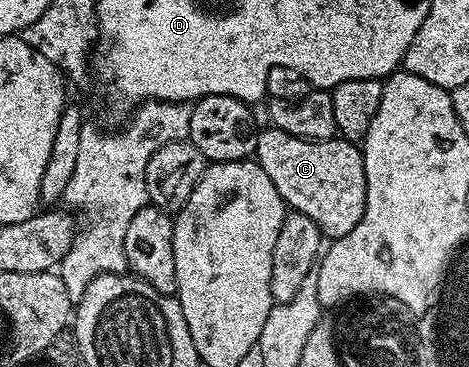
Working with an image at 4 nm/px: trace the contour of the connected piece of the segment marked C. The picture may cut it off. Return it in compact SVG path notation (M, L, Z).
M272 126L260 131L254 159L269 174L273 186L277 186L284 205L292 212L305 214L305 218L313 218L324 237L349 234L361 222L367 201L367 179L363 149L358 143L342 138L305 140Z

